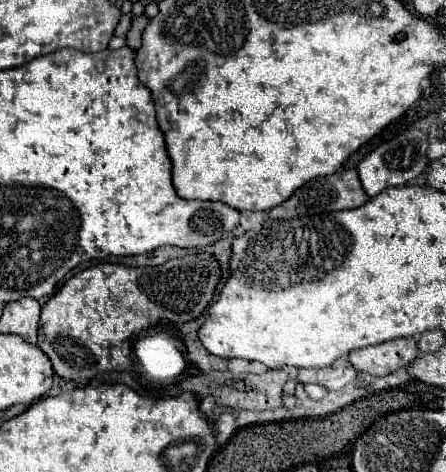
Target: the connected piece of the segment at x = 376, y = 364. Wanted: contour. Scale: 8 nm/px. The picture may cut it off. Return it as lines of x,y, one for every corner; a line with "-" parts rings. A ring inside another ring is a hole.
397,338
349,352
351,366
371,376
387,376
399,368
407,368
415,358
417,342
413,338

